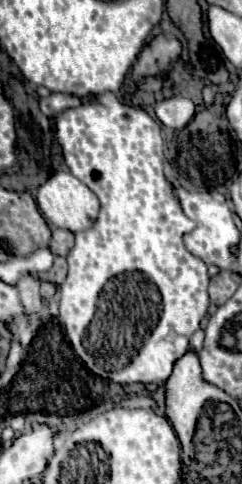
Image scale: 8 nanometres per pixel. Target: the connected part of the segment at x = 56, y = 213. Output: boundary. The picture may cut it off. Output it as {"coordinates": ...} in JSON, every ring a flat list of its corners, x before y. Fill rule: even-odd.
{"coordinates":[[65,170,55,172,45,184,37,188,37,206,49,224,71,232,87,230,99,212,97,196,81,180,77,180,71,172,65,172]]}

